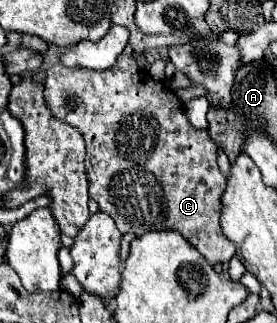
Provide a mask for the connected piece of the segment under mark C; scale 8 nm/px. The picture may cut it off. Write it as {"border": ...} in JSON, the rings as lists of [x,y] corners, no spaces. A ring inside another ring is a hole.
{"border":[[[121,54],[121,56],[117,58],[117,66],[113,66],[113,68],[109,68],[109,70],[101,70],[101,72],[91,70],[91,68],[67,68],[67,66],[63,66],[63,64],[51,66],[51,68],[47,70],[43,96],[45,96],[47,108],[51,110],[51,114],[53,114],[57,120],[67,122],[67,124],[71,124],[71,126],[75,126],[75,128],[81,130],[81,134],[83,134],[83,138],[85,138],[85,142],[87,142],[87,166],[85,166],[85,168],[87,168],[87,180],[89,180],[89,198],[99,204],[101,212],[109,214],[109,216],[115,220],[115,224],[117,224],[117,228],[119,228],[121,234],[129,234],[129,232],[131,232],[131,234],[135,234],[135,236],[143,236],[143,234],[153,232],[153,230],[173,230],[173,232],[179,232],[185,240],[191,240],[191,244],[201,252],[201,256],[203,256],[209,264],[215,266],[215,264],[223,264],[223,262],[229,262],[229,260],[231,260],[231,256],[235,254],[235,246],[231,244],[231,240],[227,240],[227,238],[223,236],[221,224],[219,224],[221,208],[223,208],[221,196],[223,196],[223,192],[225,192],[225,184],[227,184],[227,182],[225,182],[225,178],[221,176],[219,166],[217,166],[217,146],[215,146],[213,140],[209,138],[207,130],[199,130],[199,128],[195,128],[195,126],[189,122],[189,118],[187,118],[187,114],[185,114],[185,108],[183,108],[183,102],[175,96],[173,90],[169,90],[169,88],[167,88],[165,84],[161,84],[161,82],[155,82],[151,76],[141,74],[141,70],[139,70],[139,66],[137,66],[137,62],[135,62],[133,56]],[[67,94],[79,96],[79,98],[81,98],[81,106],[77,106],[75,110],[65,108],[65,96],[67,96]]]}

